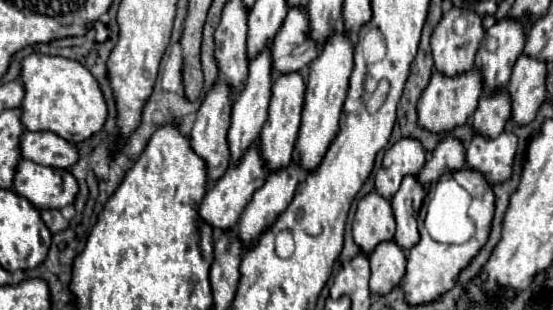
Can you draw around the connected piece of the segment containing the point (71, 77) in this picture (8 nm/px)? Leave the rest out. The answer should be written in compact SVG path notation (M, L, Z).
M29 54L23 60L21 82L25 86L21 122L27 130L51 130L69 142L83 142L97 134L107 118L107 104L95 76L77 60L47 54Z

